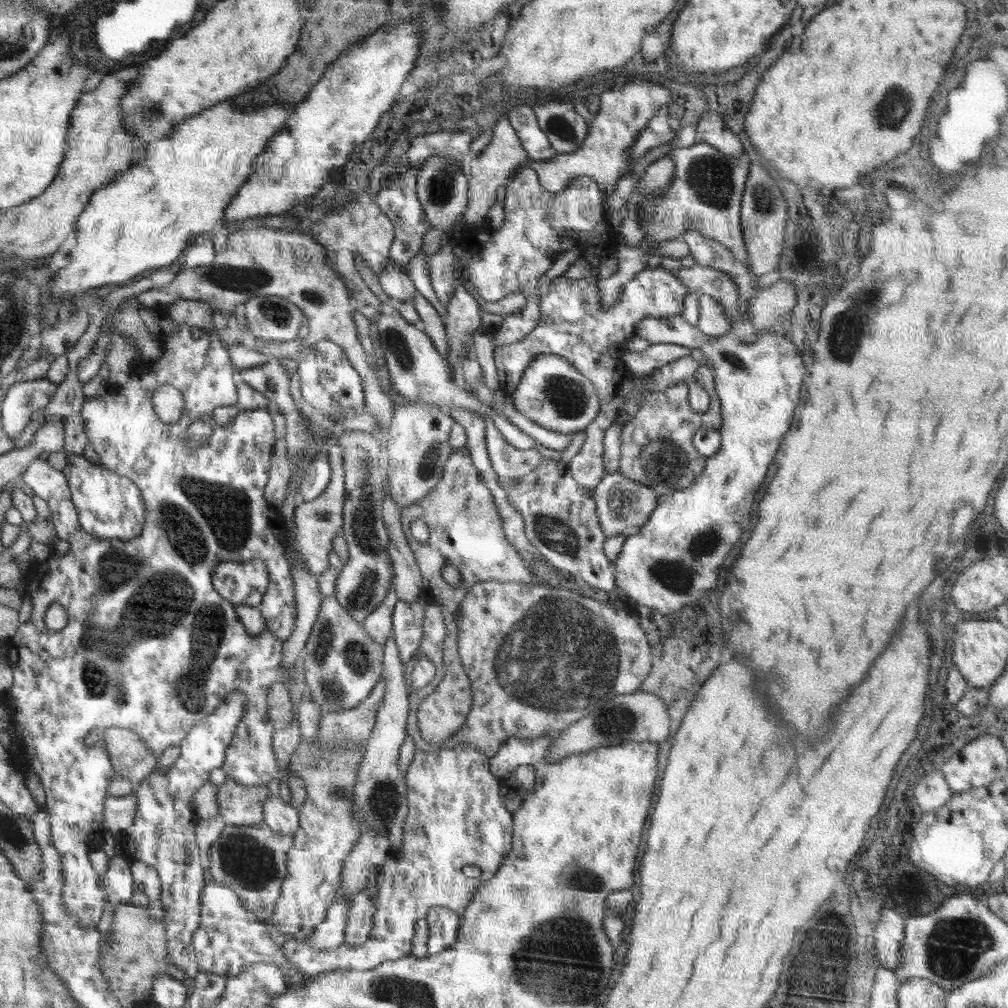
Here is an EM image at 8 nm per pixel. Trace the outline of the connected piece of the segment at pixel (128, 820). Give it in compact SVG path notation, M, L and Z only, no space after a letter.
M133 792L128 796L108 796L103 804L101 827L108 828L115 835L119 831L128 829L136 818L137 806L137 794L133 794Z

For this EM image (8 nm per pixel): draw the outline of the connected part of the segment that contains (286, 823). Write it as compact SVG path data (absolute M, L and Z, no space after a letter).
M269 795L262 804L263 822L274 832L283 835L294 835L299 827L298 808L289 806L276 795Z

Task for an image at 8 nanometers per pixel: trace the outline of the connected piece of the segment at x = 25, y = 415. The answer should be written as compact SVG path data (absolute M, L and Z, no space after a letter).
M44 378L14 384L7 390L1 406L1 422L10 440L22 434L31 422L30 416L52 400L57 385Z

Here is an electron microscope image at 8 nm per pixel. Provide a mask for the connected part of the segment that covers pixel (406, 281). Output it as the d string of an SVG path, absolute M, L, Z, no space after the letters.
M392 259L379 274L379 282L394 304L412 301L413 296L417 293L412 279L405 270L396 266Z

